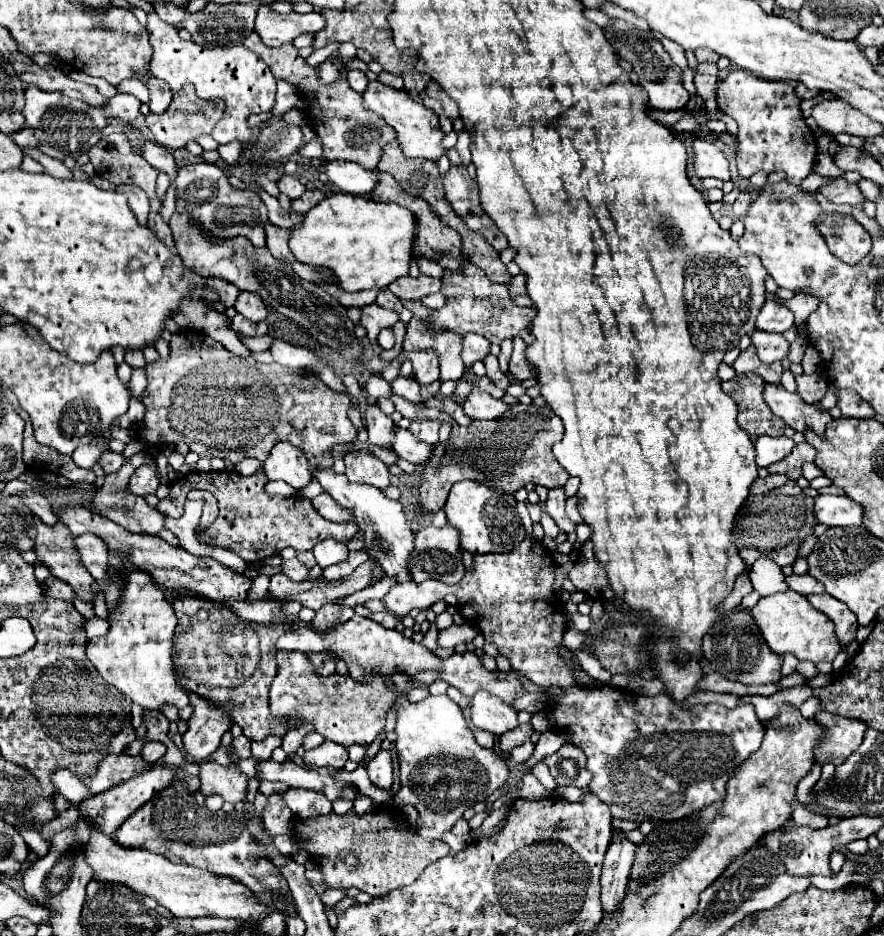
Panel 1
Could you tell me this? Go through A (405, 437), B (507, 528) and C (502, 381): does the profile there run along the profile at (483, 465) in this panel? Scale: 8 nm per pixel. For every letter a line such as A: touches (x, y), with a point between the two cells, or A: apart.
A: touches (428, 458)
B: touches (475, 481)
C: apart

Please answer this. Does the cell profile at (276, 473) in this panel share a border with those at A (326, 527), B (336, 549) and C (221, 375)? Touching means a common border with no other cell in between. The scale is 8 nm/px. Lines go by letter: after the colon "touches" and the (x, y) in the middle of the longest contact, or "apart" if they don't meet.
A: touches (265, 474)
B: apart
C: touches (293, 445)

